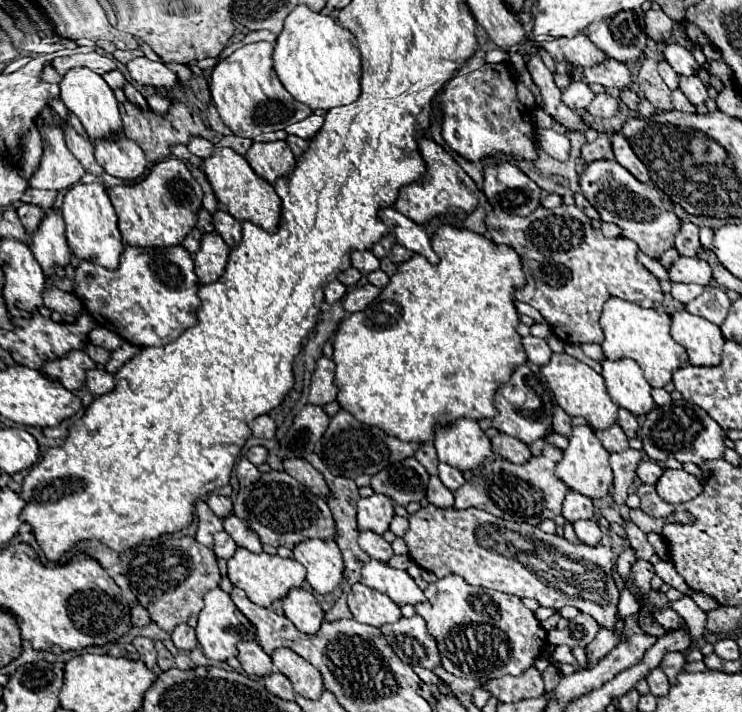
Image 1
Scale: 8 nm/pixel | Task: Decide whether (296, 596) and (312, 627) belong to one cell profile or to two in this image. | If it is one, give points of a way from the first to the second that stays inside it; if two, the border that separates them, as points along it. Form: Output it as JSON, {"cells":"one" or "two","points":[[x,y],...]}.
{"cells":"one","points":[[300,613]]}

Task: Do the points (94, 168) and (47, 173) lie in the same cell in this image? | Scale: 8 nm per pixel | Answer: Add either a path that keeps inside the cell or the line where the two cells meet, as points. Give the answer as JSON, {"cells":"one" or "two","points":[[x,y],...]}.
{"cells":"two","points":[[63,124],[63,127],[65,129],[65,140],[67,148],[82,163],[82,166],[84,166],[84,168],[86,169],[88,176]]}

